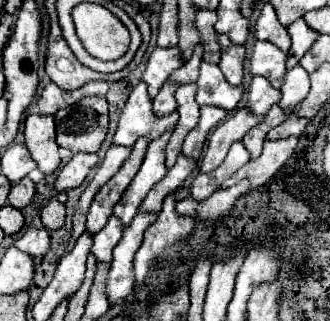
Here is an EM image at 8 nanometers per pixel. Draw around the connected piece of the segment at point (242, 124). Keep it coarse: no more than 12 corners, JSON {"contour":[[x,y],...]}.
{"contour":[[238,108],[208,138],[202,172],[218,168],[228,148],[264,116]]}

